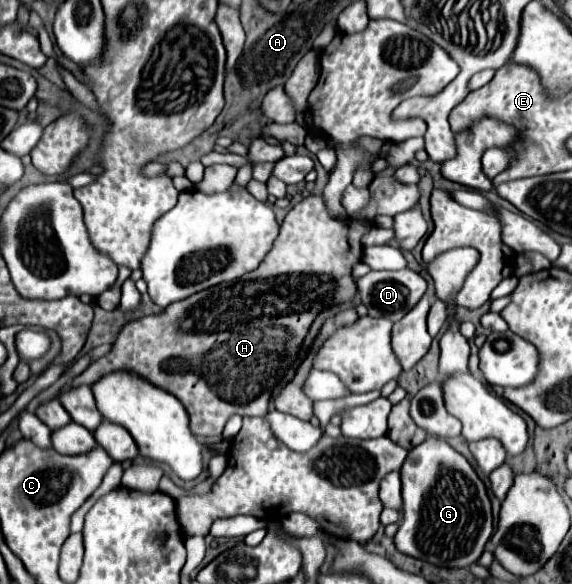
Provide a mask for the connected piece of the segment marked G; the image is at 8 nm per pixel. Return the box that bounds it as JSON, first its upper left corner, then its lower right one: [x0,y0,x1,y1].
[395,437,491,567]

